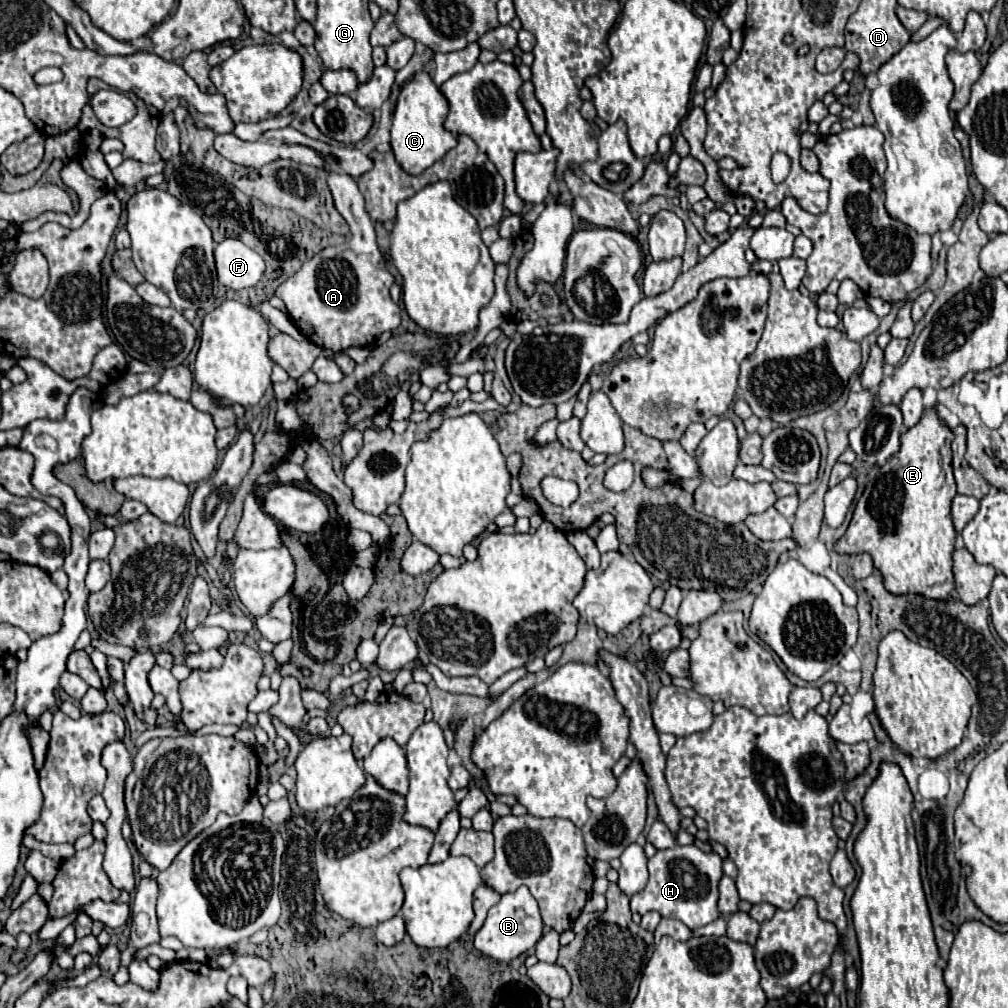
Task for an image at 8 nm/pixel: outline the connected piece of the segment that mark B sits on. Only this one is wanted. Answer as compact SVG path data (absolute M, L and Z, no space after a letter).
M521 886L517 892L503 894L501 900L493 908L489 908L485 924L475 934L475 948L493 960L511 962L519 954L535 948L541 936L543 936L543 922L539 916L537 902L527 890L527 886Z

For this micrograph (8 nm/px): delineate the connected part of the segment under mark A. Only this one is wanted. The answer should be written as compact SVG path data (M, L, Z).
M331 170L327 174L327 184L335 198L335 208L351 228L351 236L341 246L317 252L295 276L287 278L277 288L275 296L285 302L299 332L317 346L333 352L347 350L351 346L369 348L383 332L393 332L401 324L401 308L389 296L389 288L395 278L385 268L385 260L377 248L375 224L365 212L357 180L345 172Z

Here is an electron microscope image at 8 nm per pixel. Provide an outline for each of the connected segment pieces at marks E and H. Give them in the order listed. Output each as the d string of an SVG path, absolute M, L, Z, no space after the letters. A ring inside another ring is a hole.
M925 410L921 420L901 434L901 450L887 460L875 482L865 488L863 496L855 504L845 536L835 544L835 552L839 554L871 554L875 568L883 572L885 588L893 594L923 594L925 598L947 600L953 590L951 554L955 528L951 522L951 500L957 490L951 468L951 440L953 432L939 420L937 410Z
M673 846L667 850L657 850L653 858L649 858L649 882L647 886L631 896L631 912L639 912L641 916L649 910L657 910L663 918L677 918L689 930L701 928L713 920L717 920L717 882L723 876L723 866L719 854L705 854L697 846Z

